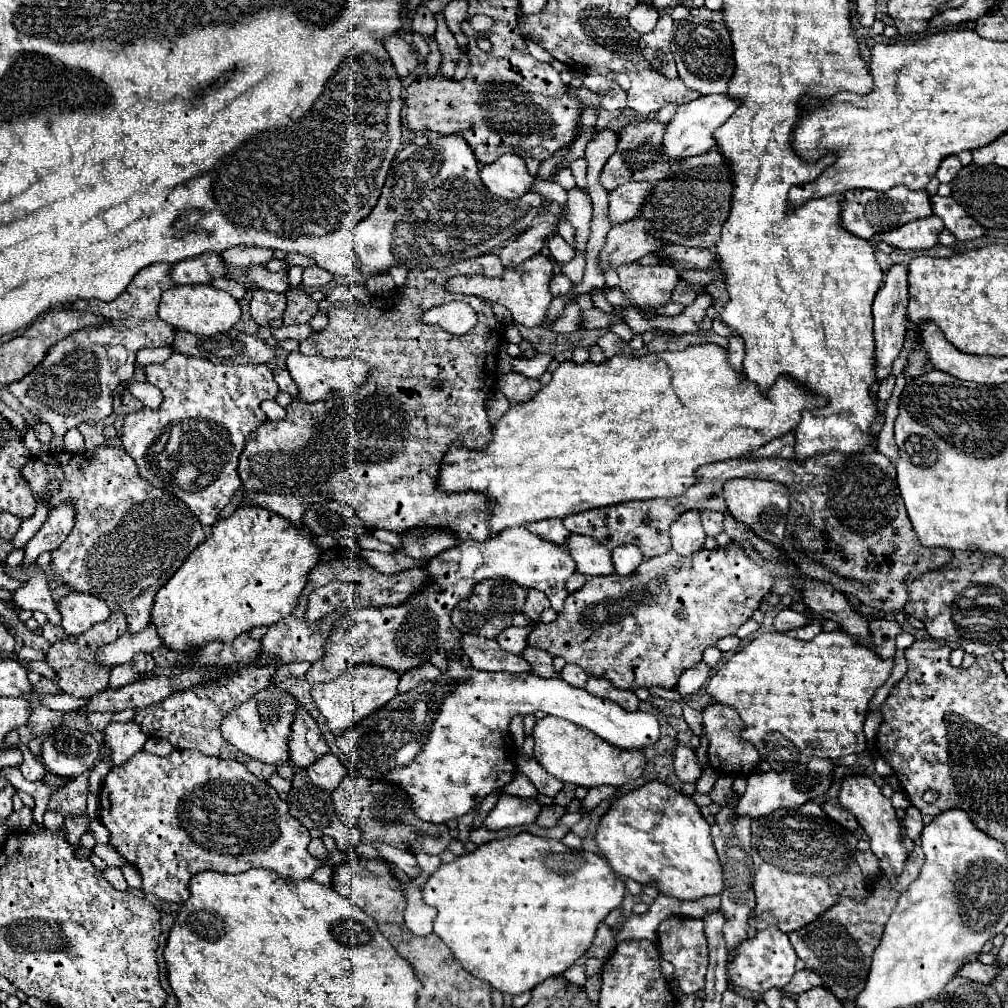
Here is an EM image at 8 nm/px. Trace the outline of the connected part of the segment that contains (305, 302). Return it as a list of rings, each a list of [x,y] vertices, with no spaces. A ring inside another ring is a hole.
[[[291,288],[287,290],[287,310],[283,318],[277,318],[271,322],[271,328],[281,328],[281,326],[291,326],[291,324],[307,324],[317,312],[317,302],[313,302],[303,290]]]

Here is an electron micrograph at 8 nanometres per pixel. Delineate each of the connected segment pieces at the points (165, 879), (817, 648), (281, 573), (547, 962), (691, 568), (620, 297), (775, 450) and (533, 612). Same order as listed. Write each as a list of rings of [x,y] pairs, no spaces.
[[[145,750],[137,752],[135,756],[131,756],[131,760],[127,760],[127,764],[119,764],[115,766],[109,774],[107,774],[107,780],[103,780],[103,788],[99,792],[99,800],[101,804],[109,804],[109,806],[103,806],[101,808],[101,816],[99,820],[103,822],[103,826],[109,830],[111,838],[109,838],[109,844],[133,866],[139,868],[141,876],[143,876],[143,890],[147,894],[153,894],[165,902],[185,902],[187,896],[190,896],[189,881],[193,878],[193,874],[197,872],[203,872],[203,870],[215,870],[215,872],[221,872],[221,874],[241,874],[245,870],[251,870],[251,868],[269,868],[273,872],[277,872],[279,876],[283,878],[293,878],[293,880],[307,880],[311,878],[311,874],[323,866],[321,860],[313,858],[309,852],[307,852],[307,844],[309,844],[309,830],[299,822],[295,820],[291,814],[281,814],[281,806],[287,806],[277,790],[273,786],[269,786],[265,780],[259,780],[257,776],[253,776],[241,762],[237,760],[221,760],[221,758],[211,758],[211,756],[203,756],[201,752],[195,752],[195,750],[175,750],[171,752],[169,756],[155,756],[155,754],[149,754]]]
[[[843,630],[821,632],[811,642],[789,638],[787,634],[773,632],[761,634],[749,642],[741,652],[723,664],[709,680],[707,694],[717,702],[733,706],[745,722],[743,738],[753,742],[763,762],[769,762],[773,770],[783,772],[797,764],[803,750],[811,750],[813,756],[841,758],[847,754],[859,754],[865,746],[863,722],[869,712],[869,702],[877,688],[885,684],[893,670],[893,660],[881,660],[869,646],[857,642]]]
[[[241,504],[231,516],[221,518],[203,544],[199,544],[199,548],[195,548],[183,562],[179,572],[175,572],[175,576],[155,594],[151,622],[157,626],[163,644],[181,652],[185,648],[203,648],[213,640],[231,642],[253,626],[269,626],[291,614],[307,586],[311,568],[315,568],[321,556],[321,548],[313,538],[315,536],[305,524],[303,528],[295,528],[275,512],[267,512],[267,508],[251,508],[251,504]]]
[[[521,832],[517,836],[507,836],[501,840],[493,840],[489,844],[479,846],[475,852],[471,854],[463,854],[453,862],[441,864],[425,882],[423,888],[423,900],[425,904],[437,908],[437,918],[435,918],[435,934],[451,948],[451,952],[455,954],[457,962],[471,972],[473,976],[489,982],[493,988],[501,990],[503,994],[521,994],[521,992],[529,992],[535,986],[539,986],[543,980],[557,976],[561,972],[565,972],[569,966],[573,966],[591,946],[591,940],[595,938],[595,932],[599,928],[599,924],[609,916],[609,912],[617,910],[623,902],[623,894],[625,894],[625,882],[611,870],[611,866],[607,864],[607,860],[601,854],[589,852],[589,850],[575,850],[575,848],[567,848],[561,840],[545,840],[539,836],[533,836],[529,832]]]
[[[731,540],[725,548],[715,548],[715,550],[699,550],[695,552],[695,556],[679,556],[675,550],[669,550],[667,554],[663,556],[655,556],[655,558],[647,558],[639,564],[639,568],[629,574],[629,576],[619,576],[619,574],[613,574],[613,576],[593,576],[593,578],[587,578],[587,584],[569,594],[567,600],[565,600],[565,608],[559,612],[557,620],[551,622],[551,624],[537,624],[533,628],[533,632],[529,634],[527,638],[527,644],[535,646],[535,648],[543,648],[547,650],[551,656],[561,656],[565,658],[567,662],[575,662],[577,666],[581,666],[589,676],[597,676],[597,678],[605,678],[609,680],[615,688],[623,688],[623,690],[635,690],[635,688],[651,688],[651,686],[661,686],[661,688],[675,688],[677,682],[679,682],[679,676],[693,668],[697,662],[701,662],[703,658],[703,652],[705,648],[709,646],[715,646],[719,638],[727,636],[727,634],[735,634],[737,628],[741,624],[745,624],[753,612],[759,608],[759,602],[771,592],[771,588],[775,586],[775,576],[767,570],[763,570],[757,562],[753,562],[745,552],[743,552],[743,544],[739,540]]]
[[[605,286],[600,290],[613,306],[619,305],[622,307],[628,307],[628,306],[636,307],[635,304],[633,304],[627,299],[627,297],[623,294],[623,292],[619,287],[608,288],[607,286]]]
[[[795,434],[779,436],[777,440],[771,440],[763,444],[759,450],[747,454],[751,458],[793,458],[793,446],[795,446]]]
[[[531,588],[529,594],[527,594],[527,600],[525,600],[525,606],[523,606],[523,614],[527,614],[533,622],[537,622],[539,616],[541,616],[541,612],[543,612],[545,608],[549,608],[547,596],[545,596],[543,592]]]

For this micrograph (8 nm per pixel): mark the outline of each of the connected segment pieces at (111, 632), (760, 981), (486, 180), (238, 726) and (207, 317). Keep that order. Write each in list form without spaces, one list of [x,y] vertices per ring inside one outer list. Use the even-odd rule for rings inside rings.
[[[113,610],[111,616],[105,622],[95,624],[95,628],[89,628],[87,632],[83,632],[79,636],[65,636],[59,642],[51,644],[51,648],[47,652],[47,664],[59,674],[59,688],[65,694],[79,696],[79,698],[91,698],[91,696],[99,694],[101,690],[105,690],[109,684],[109,674],[111,674],[113,666],[97,664],[95,652],[99,650],[99,646],[111,644],[125,632],[127,632],[127,620],[125,620],[123,612]]]
[[[771,926],[767,930],[757,932],[755,938],[747,938],[745,942],[741,942],[735,960],[727,964],[727,974],[737,988],[763,994],[771,988],[781,990],[785,984],[789,984],[791,976],[795,974],[795,962],[797,962],[797,954],[789,944],[789,936],[779,932],[777,926]]]
[[[505,154],[497,162],[481,166],[481,180],[495,196],[505,200],[525,196],[535,182],[535,178],[527,172],[525,160],[515,154]]]
[[[277,686],[259,690],[251,700],[239,704],[223,718],[221,736],[251,758],[257,758],[267,764],[279,764],[279,762],[291,764],[287,738],[291,732],[291,722],[293,722],[291,718],[295,714],[295,706],[297,706],[295,698],[289,692],[279,690]]]
[[[193,284],[193,286],[173,286],[165,290],[157,314],[175,330],[213,336],[219,332],[227,332],[241,320],[241,306],[231,294],[217,290],[211,284]]]

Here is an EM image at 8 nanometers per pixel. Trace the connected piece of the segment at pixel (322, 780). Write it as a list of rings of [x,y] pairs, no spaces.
[[[331,752],[321,756],[317,762],[307,766],[305,770],[307,770],[309,782],[319,786],[319,788],[325,788],[327,792],[331,792],[341,782],[341,778],[347,774],[347,770],[341,764],[341,760]]]

